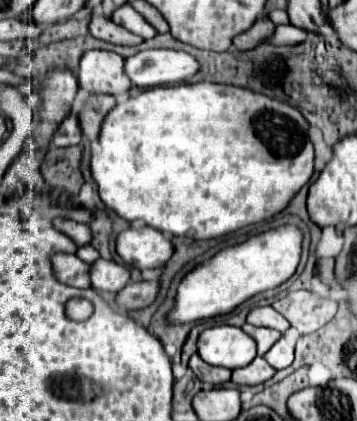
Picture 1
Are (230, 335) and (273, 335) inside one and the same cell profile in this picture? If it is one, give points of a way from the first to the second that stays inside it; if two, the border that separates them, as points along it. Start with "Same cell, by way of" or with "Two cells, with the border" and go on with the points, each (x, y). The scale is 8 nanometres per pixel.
Two cells, with the border (242, 328), (247, 334), (250, 334), (255, 339), (255, 342), (257, 343), (258, 355)

